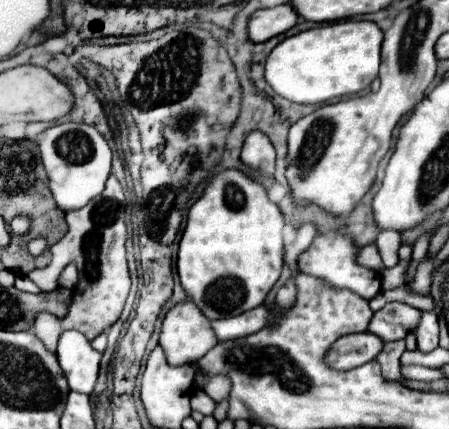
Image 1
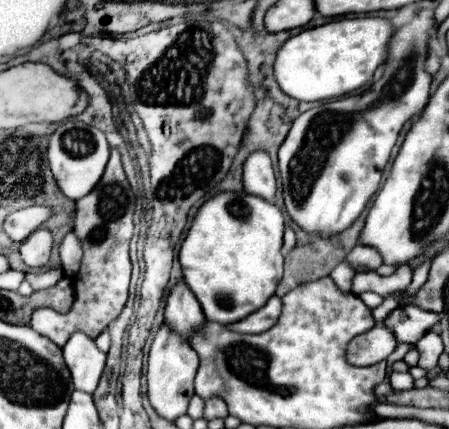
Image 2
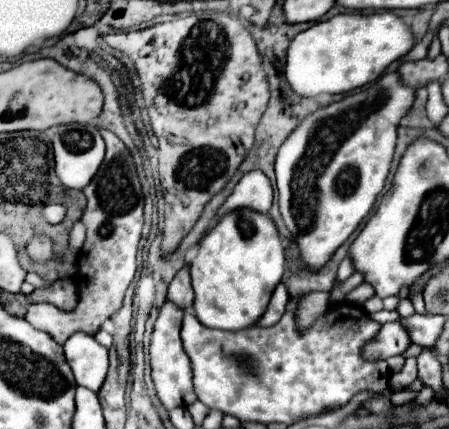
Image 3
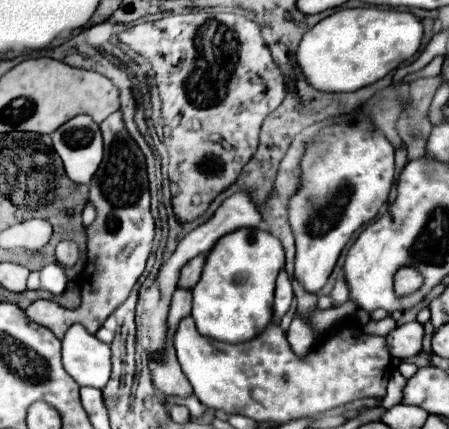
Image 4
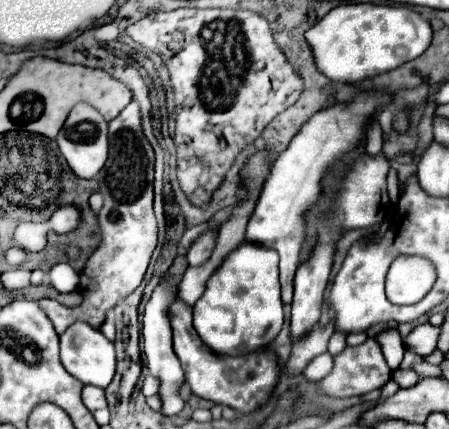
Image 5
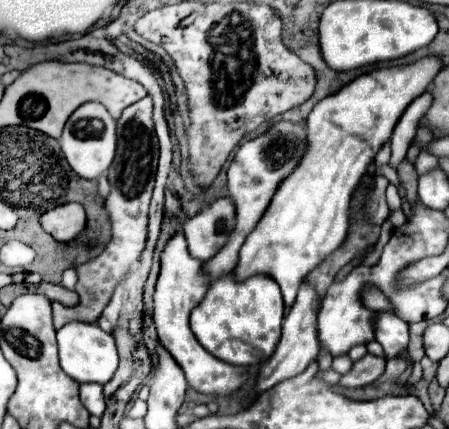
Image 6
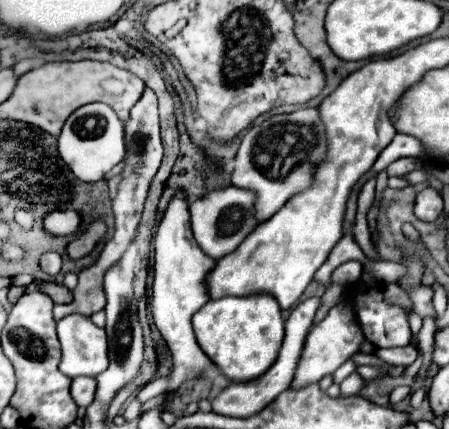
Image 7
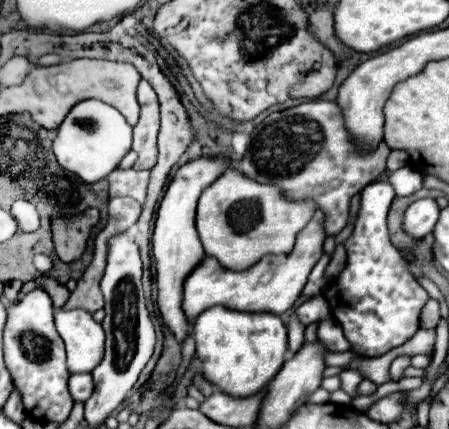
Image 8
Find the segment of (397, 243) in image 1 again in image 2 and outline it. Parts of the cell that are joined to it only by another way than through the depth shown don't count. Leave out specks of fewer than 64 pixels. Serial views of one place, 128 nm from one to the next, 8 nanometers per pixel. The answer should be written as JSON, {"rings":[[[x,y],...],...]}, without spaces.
{"rings":[[[356,244],[354,250],[348,252],[346,262],[348,262],[350,266],[368,266],[368,268],[374,268],[374,270],[376,270],[376,268],[382,264],[382,258],[380,258],[380,254],[378,254],[374,248]]]}

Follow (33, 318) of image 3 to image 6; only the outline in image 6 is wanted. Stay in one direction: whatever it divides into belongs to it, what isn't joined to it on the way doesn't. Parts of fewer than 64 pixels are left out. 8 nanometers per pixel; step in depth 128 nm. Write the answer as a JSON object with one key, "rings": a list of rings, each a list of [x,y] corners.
{"rings":[[[146,96],[136,104],[128,106],[118,120],[118,150],[112,168],[106,172],[112,184],[112,190],[106,198],[106,208],[112,222],[112,240],[106,244],[104,252],[94,260],[78,268],[78,296],[80,302],[72,308],[52,302],[54,326],[62,328],[72,320],[96,322],[110,302],[118,280],[138,262],[140,252],[144,250],[146,226],[148,226],[149,205],[154,189],[156,169],[158,167],[158,138],[152,122],[152,98]]]}

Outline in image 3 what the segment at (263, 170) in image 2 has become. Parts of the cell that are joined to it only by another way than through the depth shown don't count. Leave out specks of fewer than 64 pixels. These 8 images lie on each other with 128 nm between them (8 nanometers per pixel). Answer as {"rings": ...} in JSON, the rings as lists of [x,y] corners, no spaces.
{"rings":[[[248,172],[236,184],[234,192],[226,198],[226,202],[218,208],[216,220],[226,216],[228,212],[250,208],[260,214],[268,214],[272,206],[272,186],[270,180],[262,172]]]}

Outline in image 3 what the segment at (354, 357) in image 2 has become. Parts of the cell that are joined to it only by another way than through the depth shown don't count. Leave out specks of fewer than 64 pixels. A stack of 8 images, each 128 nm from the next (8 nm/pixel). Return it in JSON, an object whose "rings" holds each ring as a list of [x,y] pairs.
{"rings":[[[392,322],[382,326],[380,334],[376,336],[376,340],[372,340],[370,344],[366,344],[364,348],[364,358],[366,360],[386,360],[390,356],[396,354],[404,354],[404,350],[412,344],[406,328],[400,322]]]}

